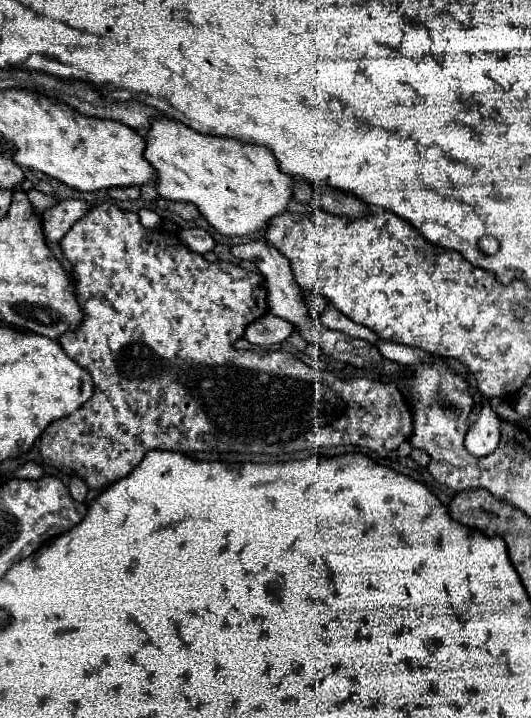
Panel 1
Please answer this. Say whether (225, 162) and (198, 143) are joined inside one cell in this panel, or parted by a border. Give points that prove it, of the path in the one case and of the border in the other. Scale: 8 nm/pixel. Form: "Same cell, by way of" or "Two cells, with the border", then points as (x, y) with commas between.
Same cell, by way of (212, 153)

